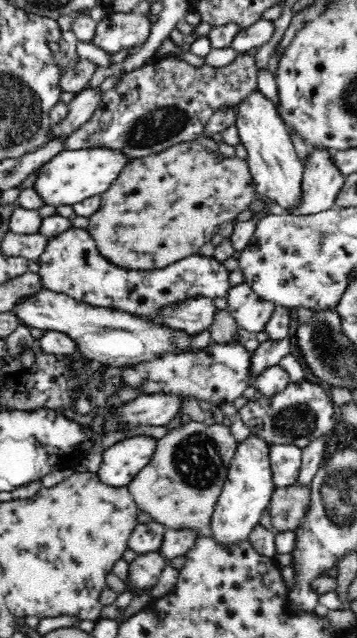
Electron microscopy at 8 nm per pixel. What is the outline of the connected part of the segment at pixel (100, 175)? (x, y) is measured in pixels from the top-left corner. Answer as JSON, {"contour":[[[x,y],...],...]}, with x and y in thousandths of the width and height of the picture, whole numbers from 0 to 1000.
{"contour":[[[261,230],[252,234],[174,235],[140,252],[115,259],[104,266],[104,277],[92,296],[106,301],[123,321],[207,321],[252,307],[283,306],[303,299],[342,266],[367,249],[342,237],[297,230]]]}

